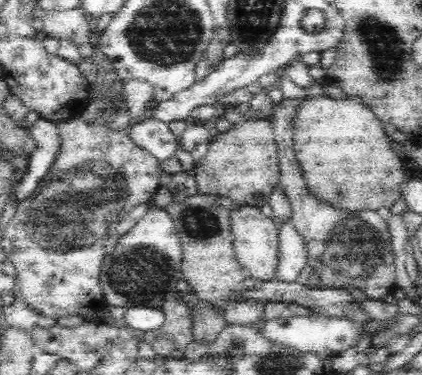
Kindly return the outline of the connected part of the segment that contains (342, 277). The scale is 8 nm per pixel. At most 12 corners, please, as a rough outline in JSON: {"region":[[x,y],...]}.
{"region":[[300,100],[268,118],[280,187],[320,287],[396,286],[390,231],[375,210],[320,202],[293,150]]}

